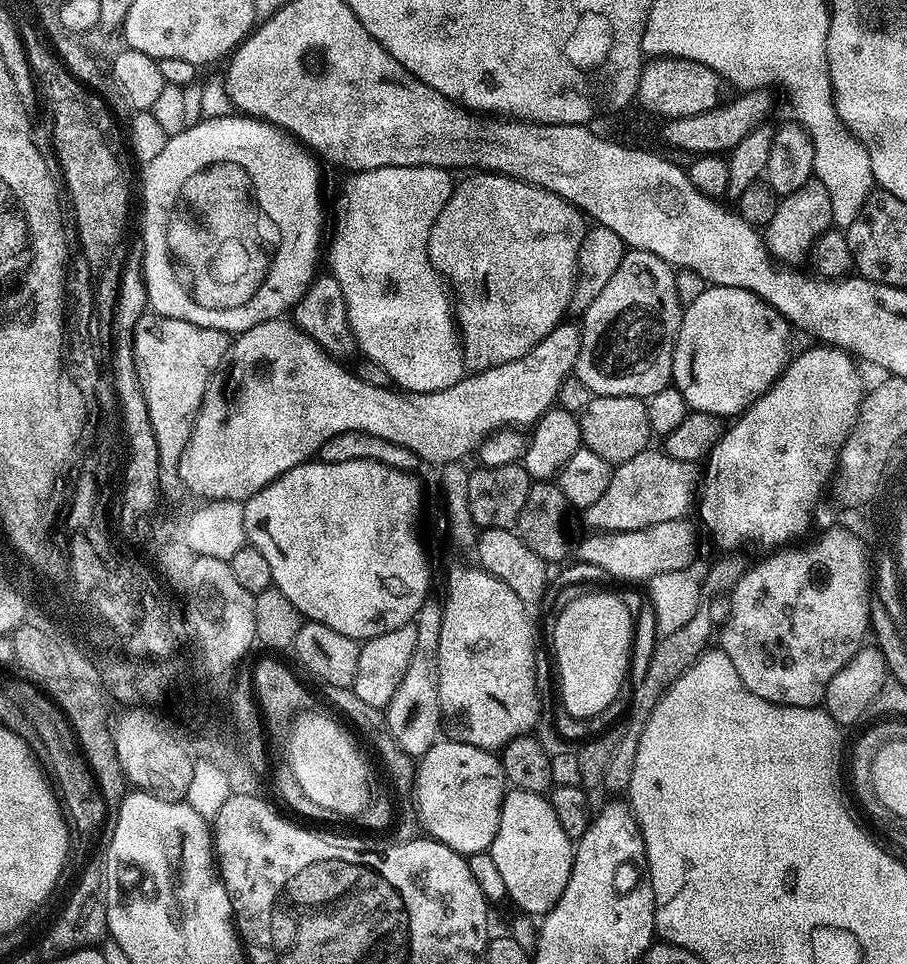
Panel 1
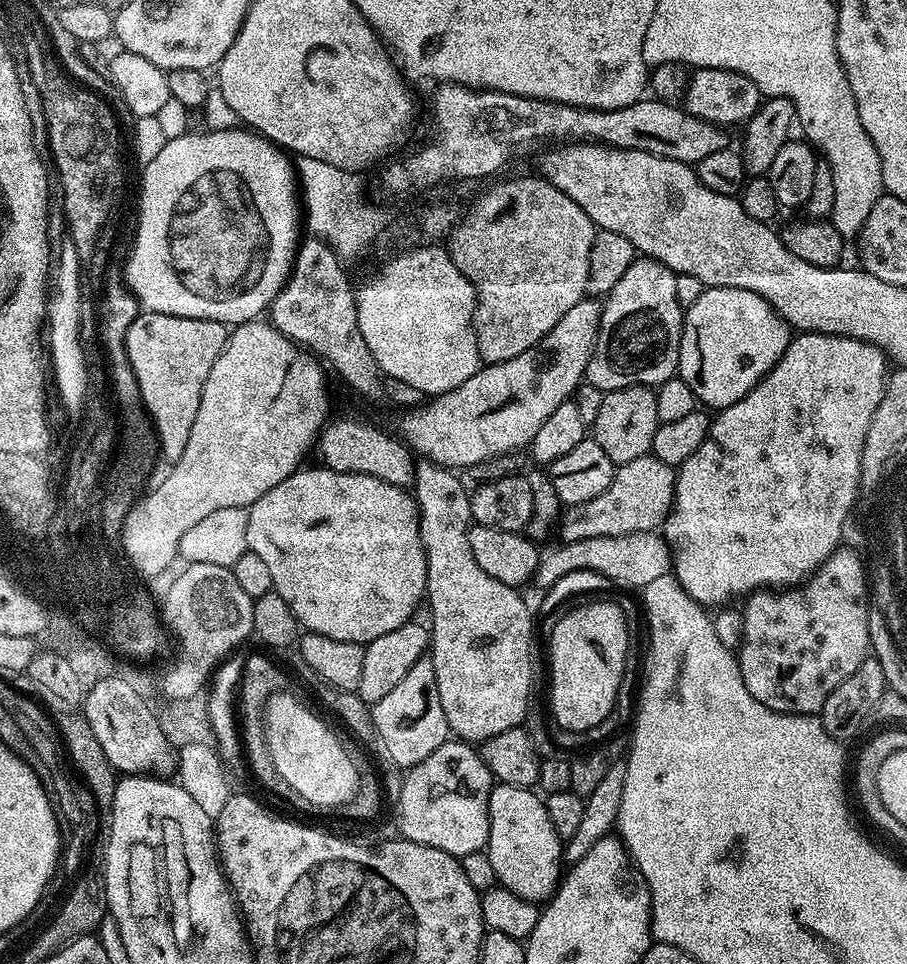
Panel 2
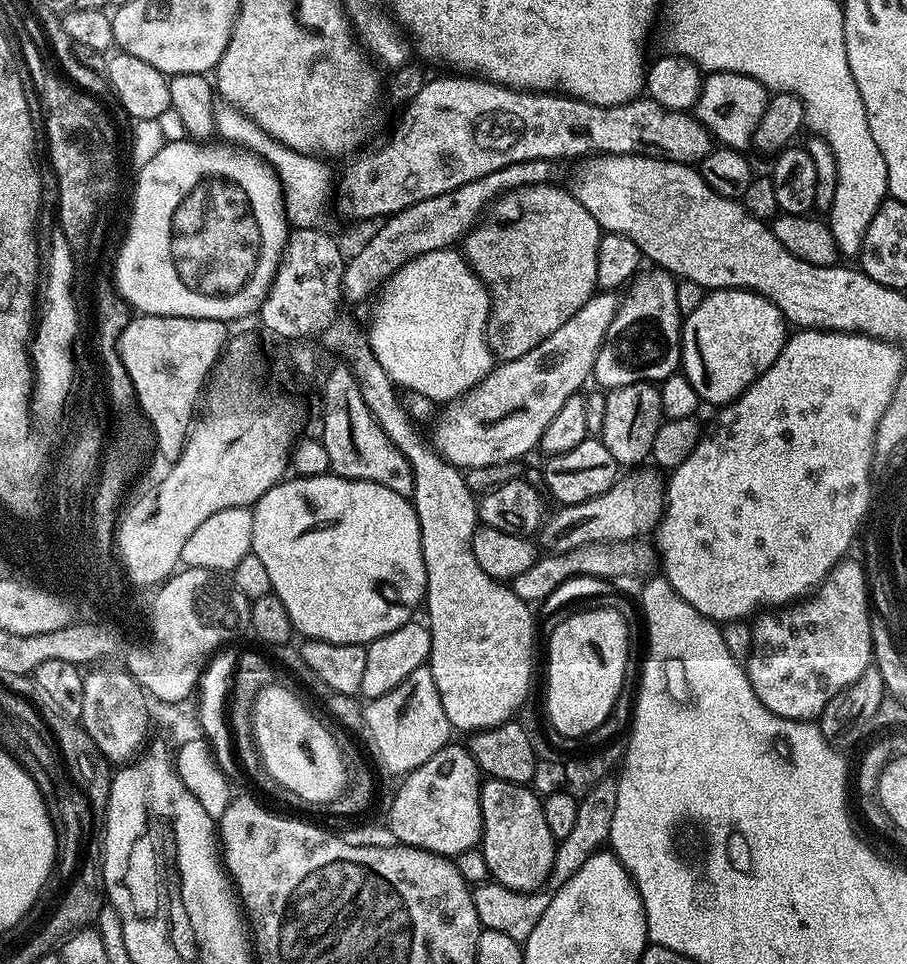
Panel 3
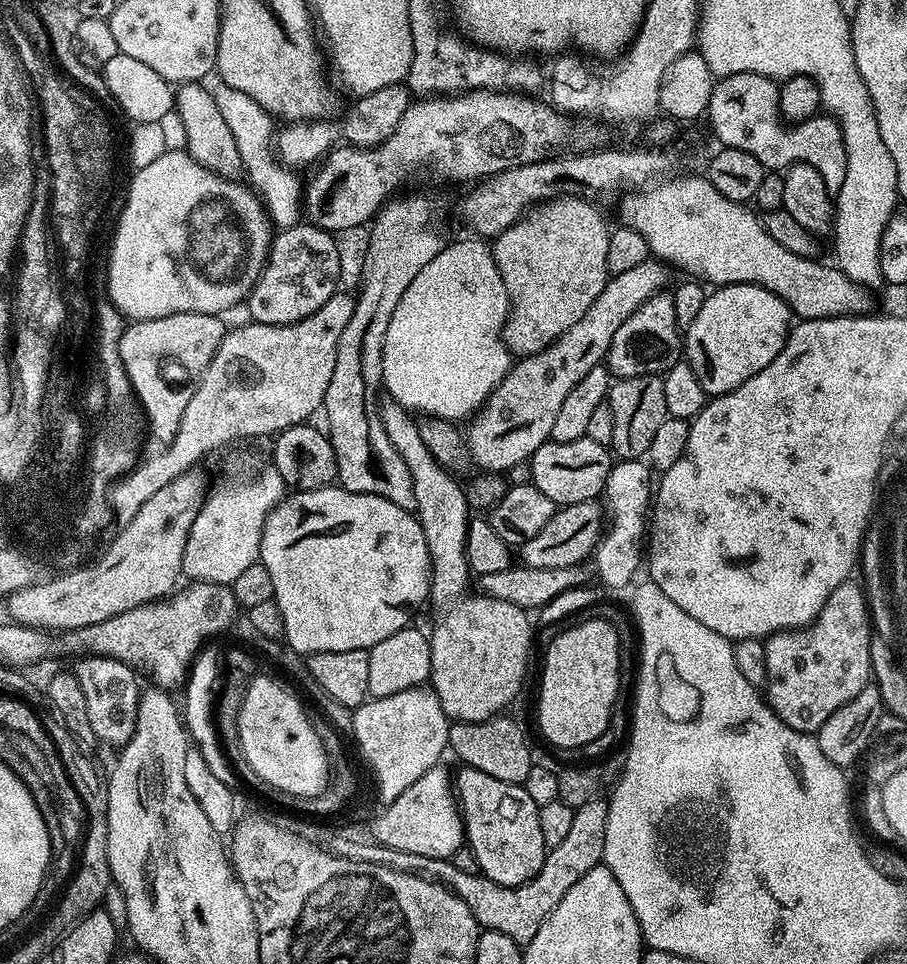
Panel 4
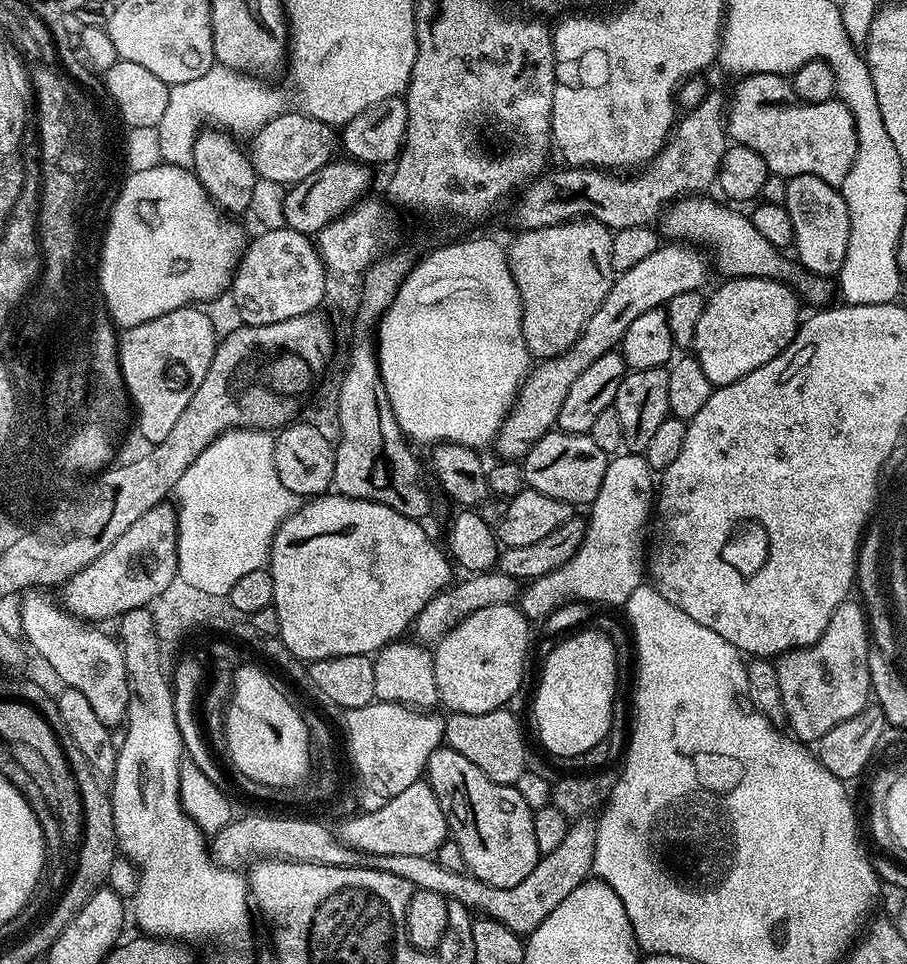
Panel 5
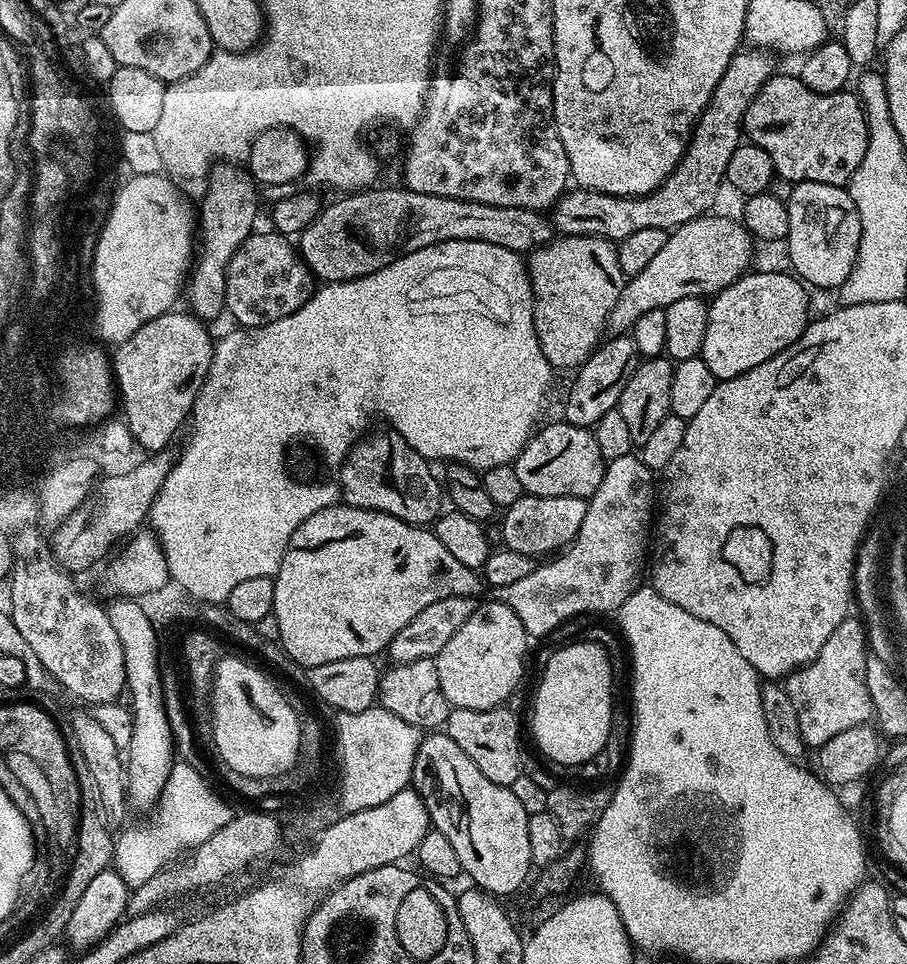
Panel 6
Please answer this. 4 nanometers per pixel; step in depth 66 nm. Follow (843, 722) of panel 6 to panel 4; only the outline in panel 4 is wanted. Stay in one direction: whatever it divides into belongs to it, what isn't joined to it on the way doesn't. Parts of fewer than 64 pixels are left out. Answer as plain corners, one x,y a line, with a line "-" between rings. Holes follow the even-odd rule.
845,582
830,594
826,606
806,628
793,628
791,632
775,632
763,641
766,660
766,703
778,719
799,732
816,734
827,718
850,698
858,698
873,679
871,646
874,637
866,592
859,583

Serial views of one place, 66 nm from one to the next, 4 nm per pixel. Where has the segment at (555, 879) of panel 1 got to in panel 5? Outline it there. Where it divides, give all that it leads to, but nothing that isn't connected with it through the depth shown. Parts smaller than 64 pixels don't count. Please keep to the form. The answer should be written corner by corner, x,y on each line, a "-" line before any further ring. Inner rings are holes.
447,746
438,747
434,754
430,754
426,783
434,790
438,806
442,806
451,839
456,840
462,849
462,858
466,858
466,866
471,875
495,888
513,888
522,882
522,878
526,878
526,874
530,874
530,870
534,870
542,855
538,850
538,842
534,839
534,810
526,804
515,786
499,784
486,778
486,774
482,774
474,762
462,758
458,750

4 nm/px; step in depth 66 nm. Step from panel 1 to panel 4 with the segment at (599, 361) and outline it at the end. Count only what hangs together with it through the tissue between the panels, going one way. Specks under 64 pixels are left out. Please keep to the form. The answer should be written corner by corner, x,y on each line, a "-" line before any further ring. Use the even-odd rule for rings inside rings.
657,294
642,302
614,334
606,357
606,367
613,377
659,376
674,366
682,356
682,326
674,314
671,295

